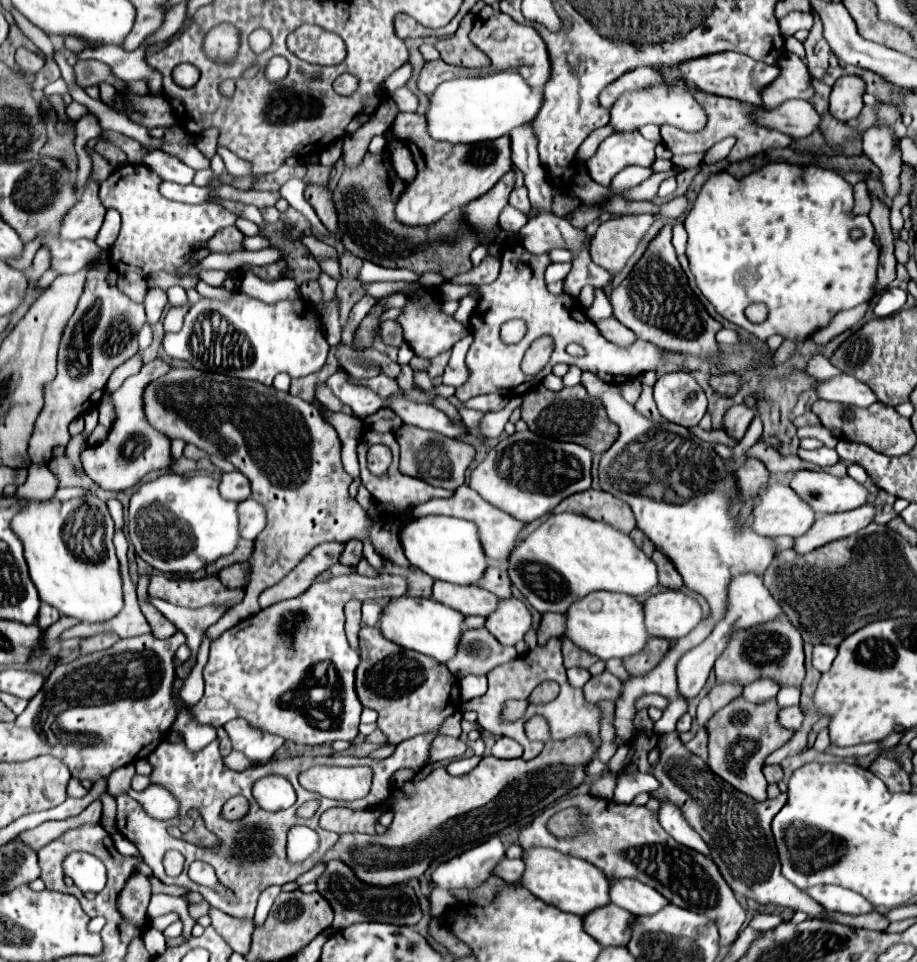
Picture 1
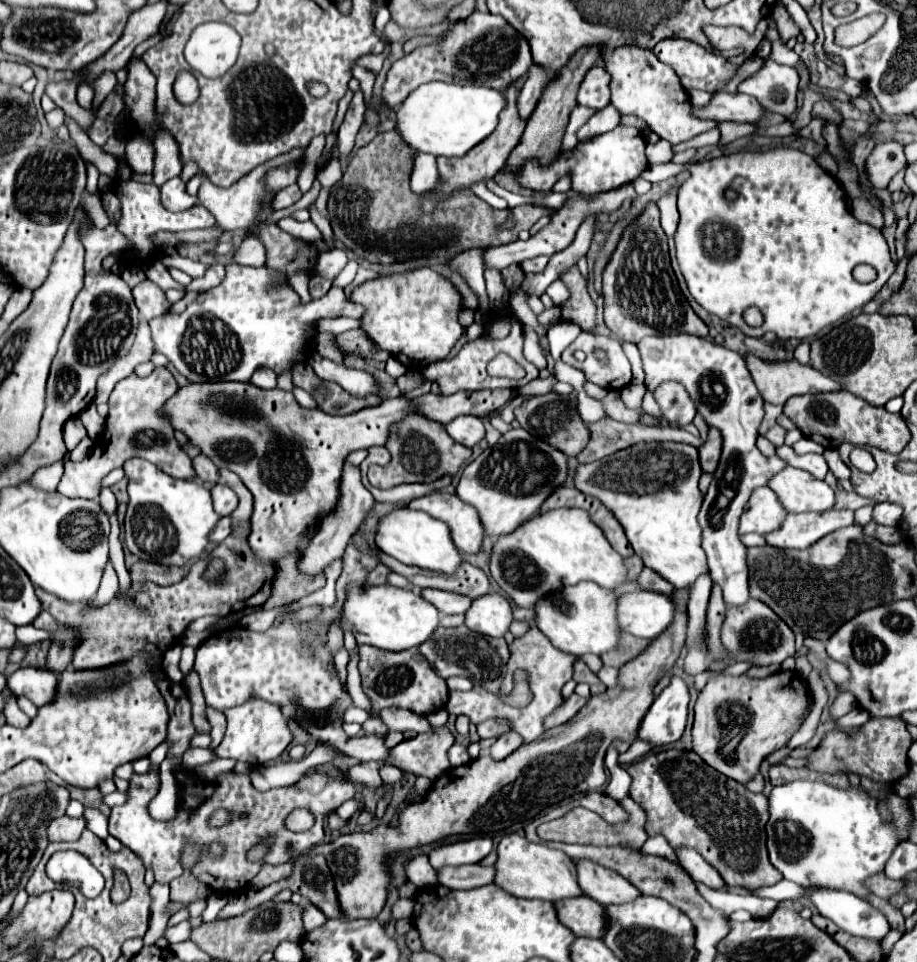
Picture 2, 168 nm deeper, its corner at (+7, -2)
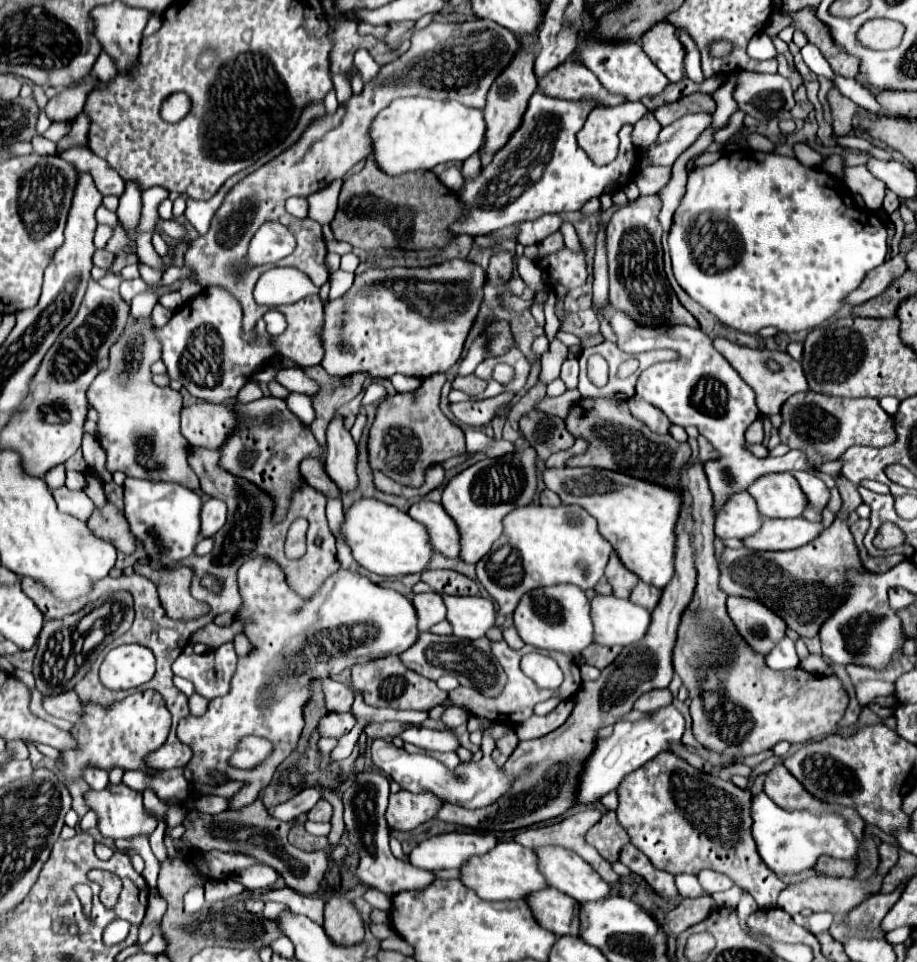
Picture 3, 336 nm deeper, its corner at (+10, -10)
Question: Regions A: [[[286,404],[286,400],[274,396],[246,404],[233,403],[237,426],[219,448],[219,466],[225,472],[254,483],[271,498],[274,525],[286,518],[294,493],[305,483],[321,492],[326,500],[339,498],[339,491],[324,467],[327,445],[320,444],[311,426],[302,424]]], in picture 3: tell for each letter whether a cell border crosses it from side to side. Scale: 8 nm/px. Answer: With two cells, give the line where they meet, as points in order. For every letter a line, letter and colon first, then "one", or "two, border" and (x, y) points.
A: two, border (323, 462), (317, 458), (308, 457), (299, 465), (299, 470), (305, 482)

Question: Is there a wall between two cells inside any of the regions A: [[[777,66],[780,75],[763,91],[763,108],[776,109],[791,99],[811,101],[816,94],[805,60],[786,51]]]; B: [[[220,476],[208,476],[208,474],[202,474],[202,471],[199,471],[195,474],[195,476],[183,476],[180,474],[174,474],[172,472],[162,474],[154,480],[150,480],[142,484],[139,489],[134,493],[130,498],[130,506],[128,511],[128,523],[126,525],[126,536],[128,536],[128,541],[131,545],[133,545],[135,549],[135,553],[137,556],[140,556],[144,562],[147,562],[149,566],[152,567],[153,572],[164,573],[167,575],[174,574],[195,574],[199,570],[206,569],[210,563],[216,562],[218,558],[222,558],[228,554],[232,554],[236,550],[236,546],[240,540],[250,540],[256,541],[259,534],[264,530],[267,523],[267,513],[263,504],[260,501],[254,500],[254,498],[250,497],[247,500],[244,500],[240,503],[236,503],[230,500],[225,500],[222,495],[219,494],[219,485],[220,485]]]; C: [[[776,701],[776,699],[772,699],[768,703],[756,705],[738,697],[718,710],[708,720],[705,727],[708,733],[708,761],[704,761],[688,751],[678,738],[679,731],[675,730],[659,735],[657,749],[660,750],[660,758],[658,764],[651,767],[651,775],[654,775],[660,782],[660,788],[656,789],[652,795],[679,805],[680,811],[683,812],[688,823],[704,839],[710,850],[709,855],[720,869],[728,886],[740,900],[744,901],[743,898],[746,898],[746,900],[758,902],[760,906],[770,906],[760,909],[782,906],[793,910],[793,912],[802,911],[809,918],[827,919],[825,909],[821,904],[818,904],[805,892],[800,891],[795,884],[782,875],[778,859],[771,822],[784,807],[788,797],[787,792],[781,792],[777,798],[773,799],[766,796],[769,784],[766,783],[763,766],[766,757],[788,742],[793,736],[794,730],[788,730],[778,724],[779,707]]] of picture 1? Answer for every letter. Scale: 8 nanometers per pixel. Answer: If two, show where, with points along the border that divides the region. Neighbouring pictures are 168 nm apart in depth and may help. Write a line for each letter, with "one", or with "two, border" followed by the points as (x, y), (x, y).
A: one
B: two, border (238, 503), (239, 530), (243, 538)
C: two, border (707, 761), (706, 764), (716, 774), (737, 790), (757, 800), (769, 799)

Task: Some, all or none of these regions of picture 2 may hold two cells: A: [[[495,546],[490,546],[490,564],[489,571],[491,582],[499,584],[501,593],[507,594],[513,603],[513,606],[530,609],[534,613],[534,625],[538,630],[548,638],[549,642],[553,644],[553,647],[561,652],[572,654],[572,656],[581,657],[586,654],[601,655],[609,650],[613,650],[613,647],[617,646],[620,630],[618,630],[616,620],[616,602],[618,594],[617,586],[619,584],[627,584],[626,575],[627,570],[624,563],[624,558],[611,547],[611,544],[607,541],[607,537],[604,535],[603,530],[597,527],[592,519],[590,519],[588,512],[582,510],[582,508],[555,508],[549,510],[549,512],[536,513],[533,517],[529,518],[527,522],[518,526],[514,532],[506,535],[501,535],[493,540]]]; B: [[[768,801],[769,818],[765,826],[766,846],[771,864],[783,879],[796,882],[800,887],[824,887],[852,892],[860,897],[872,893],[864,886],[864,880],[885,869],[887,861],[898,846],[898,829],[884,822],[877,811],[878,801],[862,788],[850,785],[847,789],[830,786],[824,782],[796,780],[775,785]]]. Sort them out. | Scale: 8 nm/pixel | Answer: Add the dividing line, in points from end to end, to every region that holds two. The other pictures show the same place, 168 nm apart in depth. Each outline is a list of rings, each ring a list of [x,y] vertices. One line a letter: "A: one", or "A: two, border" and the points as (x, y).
A: two, border (614, 591), (594, 581), (585, 579), (546, 593), (531, 609)
B: one

